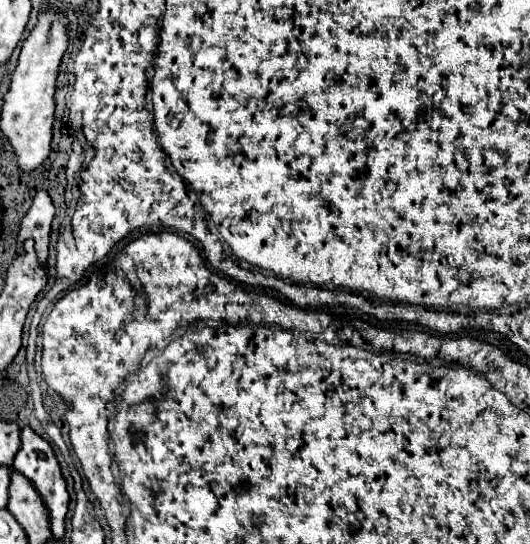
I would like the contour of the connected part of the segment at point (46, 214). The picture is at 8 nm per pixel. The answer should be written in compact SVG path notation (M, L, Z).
M41 190L35 198L33 204L27 212L27 216L21 222L21 232L19 232L19 246L17 252L21 254L21 242L27 238L35 240L35 250L41 262L47 260L47 250L49 250L49 230L51 230L51 220L53 220L55 208L51 202L51 196Z

